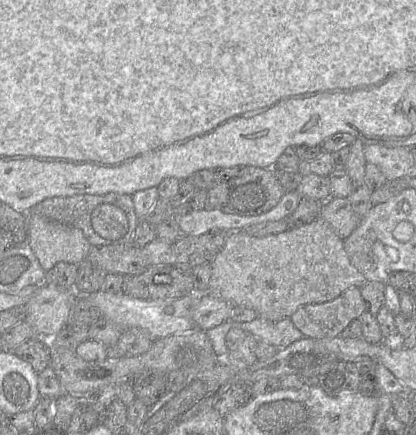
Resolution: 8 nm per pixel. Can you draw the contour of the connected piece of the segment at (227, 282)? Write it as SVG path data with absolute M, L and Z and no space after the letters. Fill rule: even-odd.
M321 218L264 237L253 237L244 231L226 232L224 246L210 264L209 294L234 307L252 309L258 317L272 322L290 318L305 304L329 302L349 288L360 288L366 282L365 276L351 263L344 240Z

